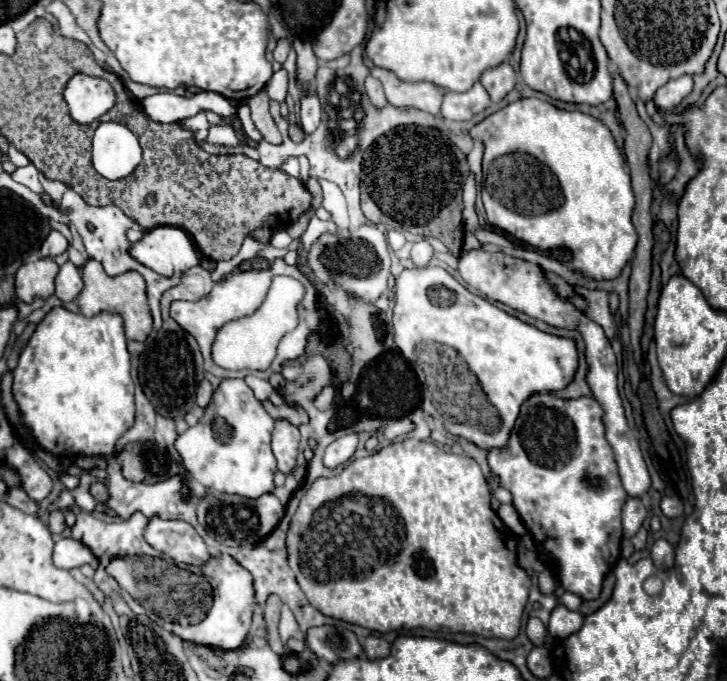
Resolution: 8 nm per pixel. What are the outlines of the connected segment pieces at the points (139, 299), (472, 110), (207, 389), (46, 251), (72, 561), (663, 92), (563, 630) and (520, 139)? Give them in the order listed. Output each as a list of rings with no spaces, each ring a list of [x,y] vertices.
[[[88,259],[86,265],[80,269],[80,273],[84,279],[84,289],[78,297],[80,313],[86,317],[92,317],[92,315],[102,313],[102,311],[118,313],[124,319],[126,337],[136,339],[136,341],[144,341],[148,337],[148,333],[152,331],[152,315],[150,315],[150,307],[148,307],[148,299],[146,299],[144,277],[138,271],[126,271],[126,273],[120,273],[116,277],[110,277],[110,275],[106,275],[104,267],[94,259]]]
[[[474,83],[472,89],[464,93],[446,91],[442,101],[442,115],[452,121],[468,121],[476,113],[484,111],[490,105],[490,97],[480,83]]]
[[[204,379],[204,383],[200,383],[196,395],[198,395],[198,405],[200,405],[202,409],[206,409],[208,403],[210,403],[210,399],[212,399],[212,385],[208,383],[208,379]]]
[[[50,231],[50,235],[46,237],[46,241],[40,247],[40,253],[44,257],[56,257],[56,255],[62,255],[66,249],[68,249],[66,237],[58,231]]]
[[[60,539],[54,545],[54,565],[60,569],[74,569],[94,561],[94,555],[84,543],[76,539]]]
[[[682,75],[678,79],[670,79],[666,85],[662,85],[654,95],[654,105],[662,111],[674,109],[688,93],[692,91],[692,77]]]
[[[556,603],[554,611],[552,611],[552,617],[550,617],[548,631],[550,631],[550,635],[562,639],[564,635],[570,635],[572,631],[578,631],[582,627],[582,621],[584,621],[584,617],[578,611],[570,611],[562,603]]]
[[[524,97],[518,99],[514,103],[508,103],[504,109],[488,115],[484,121],[476,123],[470,129],[470,137],[474,141],[482,141],[484,143],[484,157],[482,157],[482,171],[484,171],[484,181],[482,181],[482,201],[484,201],[484,209],[488,215],[488,223],[494,227],[504,229],[506,233],[514,235],[516,239],[534,245],[540,251],[550,251],[550,249],[566,249],[570,251],[570,265],[578,271],[584,271],[588,275],[592,275],[594,279],[614,279],[620,275],[622,267],[626,265],[626,261],[632,257],[634,247],[636,247],[636,231],[632,227],[630,215],[632,215],[632,207],[634,207],[634,193],[630,187],[630,175],[626,171],[624,165],[624,157],[610,133],[610,129],[596,117],[582,113],[582,111],[564,111],[554,107],[548,101],[542,101],[538,97]]]

